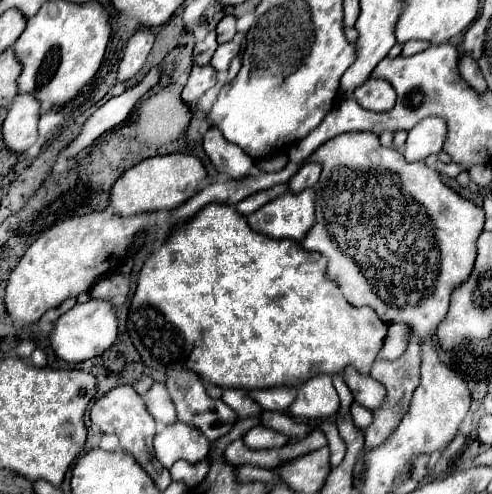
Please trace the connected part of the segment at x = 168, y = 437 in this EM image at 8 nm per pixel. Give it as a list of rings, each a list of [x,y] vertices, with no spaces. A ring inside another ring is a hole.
[[[183,423],[167,425],[155,435],[155,457],[167,469],[179,459],[189,463],[203,461],[209,453],[209,447],[211,443],[199,429]]]

